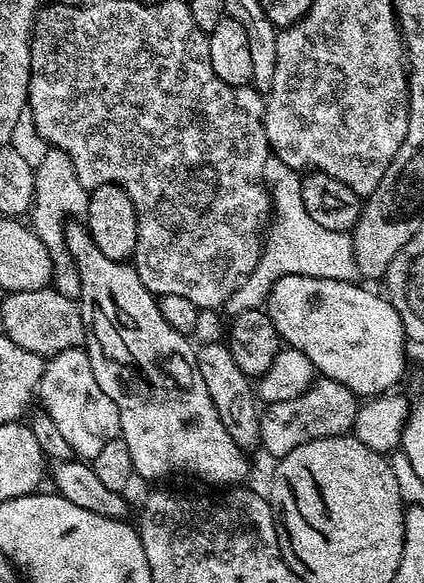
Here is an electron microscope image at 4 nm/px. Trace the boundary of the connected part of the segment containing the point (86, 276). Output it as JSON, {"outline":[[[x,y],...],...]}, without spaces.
{"outline":[[[73,220],[66,225],[65,243],[69,249],[69,254],[73,257],[74,264],[77,265],[81,280],[79,305],[87,327],[88,337],[91,339],[91,346],[92,342],[94,346],[94,350],[91,350],[91,368],[95,372],[95,380],[99,384],[99,388],[103,388],[103,392],[107,392],[107,396],[111,396],[111,400],[119,408],[119,420],[121,421],[120,437],[125,439],[127,449],[131,452],[131,464],[133,465],[134,475],[140,479],[165,478],[168,474],[198,474],[205,482],[218,482],[221,488],[229,488],[234,484],[244,483],[241,481],[249,474],[249,462],[245,459],[245,456],[247,456],[246,451],[237,446],[235,440],[229,435],[219,412],[216,411],[212,404],[207,384],[204,383],[203,376],[197,367],[197,350],[194,344],[192,346],[189,343],[190,339],[186,335],[179,333],[175,328],[171,328],[171,324],[167,324],[167,320],[163,320],[163,312],[158,299],[145,287],[143,280],[139,280],[137,267],[128,261],[116,262],[115,260],[110,260],[108,256],[103,256],[103,252],[99,252],[99,248],[95,248],[95,240],[90,236],[89,227],[84,221]]]}

